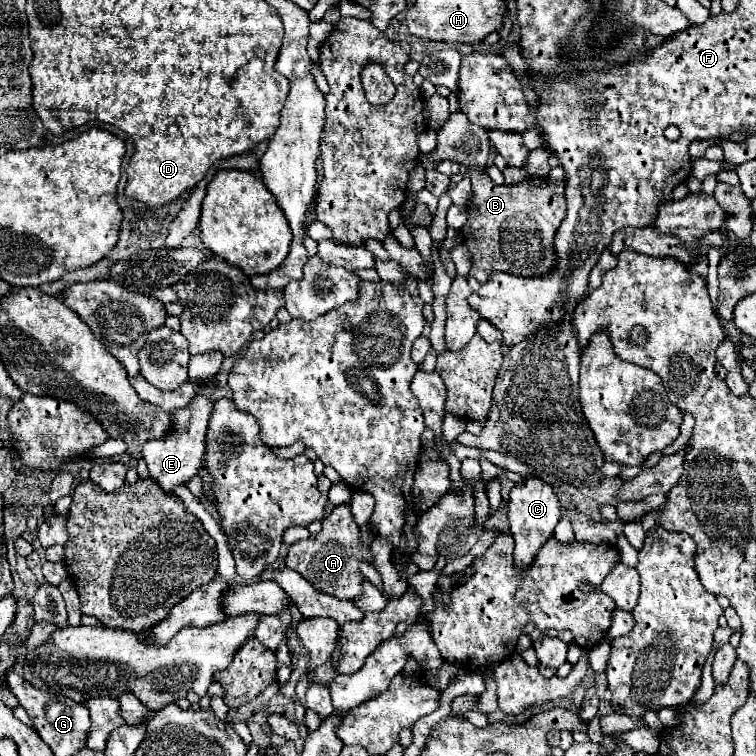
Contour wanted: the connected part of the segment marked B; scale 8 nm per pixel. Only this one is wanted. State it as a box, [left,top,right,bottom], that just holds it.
[460,167,566,283]

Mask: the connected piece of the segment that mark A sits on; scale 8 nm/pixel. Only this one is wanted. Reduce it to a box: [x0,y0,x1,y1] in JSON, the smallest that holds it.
[286,505,370,599]

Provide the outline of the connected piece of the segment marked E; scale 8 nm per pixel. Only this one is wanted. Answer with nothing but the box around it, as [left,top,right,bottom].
[142,377,214,493]

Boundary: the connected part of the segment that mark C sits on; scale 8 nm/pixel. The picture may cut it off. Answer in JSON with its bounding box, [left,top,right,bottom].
[508,477,560,571]

